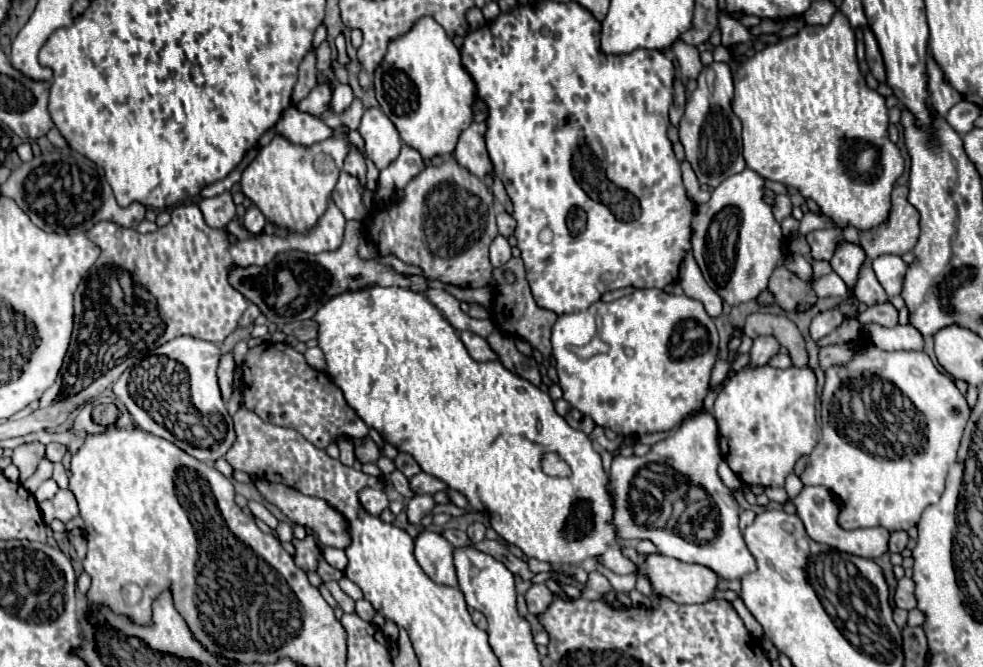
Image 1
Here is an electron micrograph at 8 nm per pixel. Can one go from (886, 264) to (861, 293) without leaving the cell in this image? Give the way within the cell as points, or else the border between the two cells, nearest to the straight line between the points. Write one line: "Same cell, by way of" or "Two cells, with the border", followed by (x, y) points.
Two cells, with the border (870, 260), (877, 281), (879, 281), (881, 287), (883, 287), (885, 293), (890, 298)

